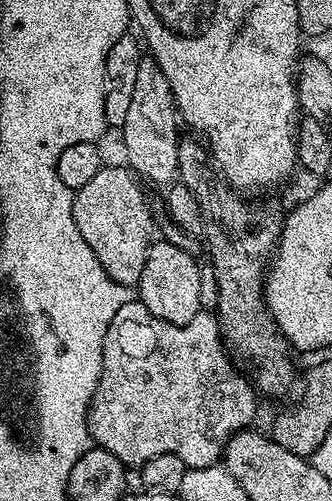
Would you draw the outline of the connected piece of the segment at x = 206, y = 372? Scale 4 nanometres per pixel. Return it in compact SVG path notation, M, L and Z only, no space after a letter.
M134 301L123 305L123 309L115 313L107 329L107 337L103 341L101 376L97 382L93 399L89 402L87 422L92 442L107 450L108 453L113 453L126 468L140 469L147 461L151 461L151 457L159 457L159 453L175 453L175 457L184 461L186 468L211 467L224 456L225 447L229 444L230 439L252 424L249 422L257 415L257 399L259 400L259 395L252 382L238 370L233 360L230 359L229 352L225 350L216 314L202 313L183 325L175 325L155 317L140 301Z

